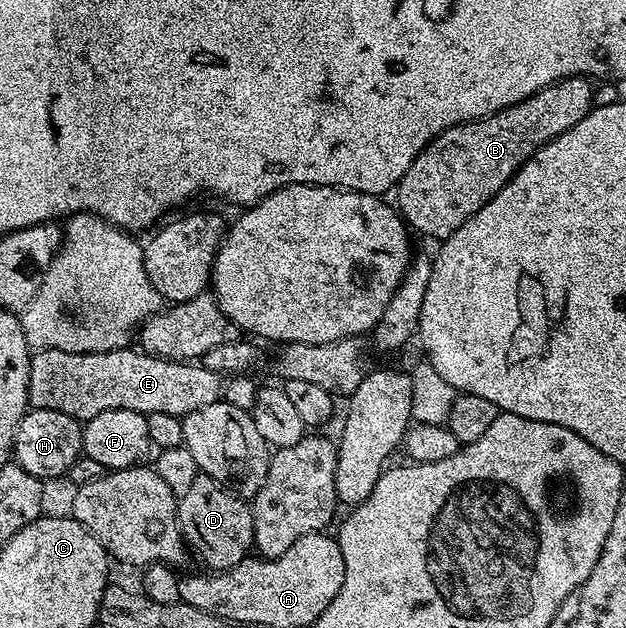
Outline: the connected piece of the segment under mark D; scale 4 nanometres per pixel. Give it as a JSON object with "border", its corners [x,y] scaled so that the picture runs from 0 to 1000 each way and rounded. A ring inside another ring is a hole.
{"border":[[[324,753],[310,760],[304,779],[286,790],[281,826],[288,831],[296,860],[310,873],[312,889],[315,884],[332,901],[327,904],[334,911],[369,911],[371,903],[382,900],[404,876],[406,830],[401,806],[342,760]]]}

